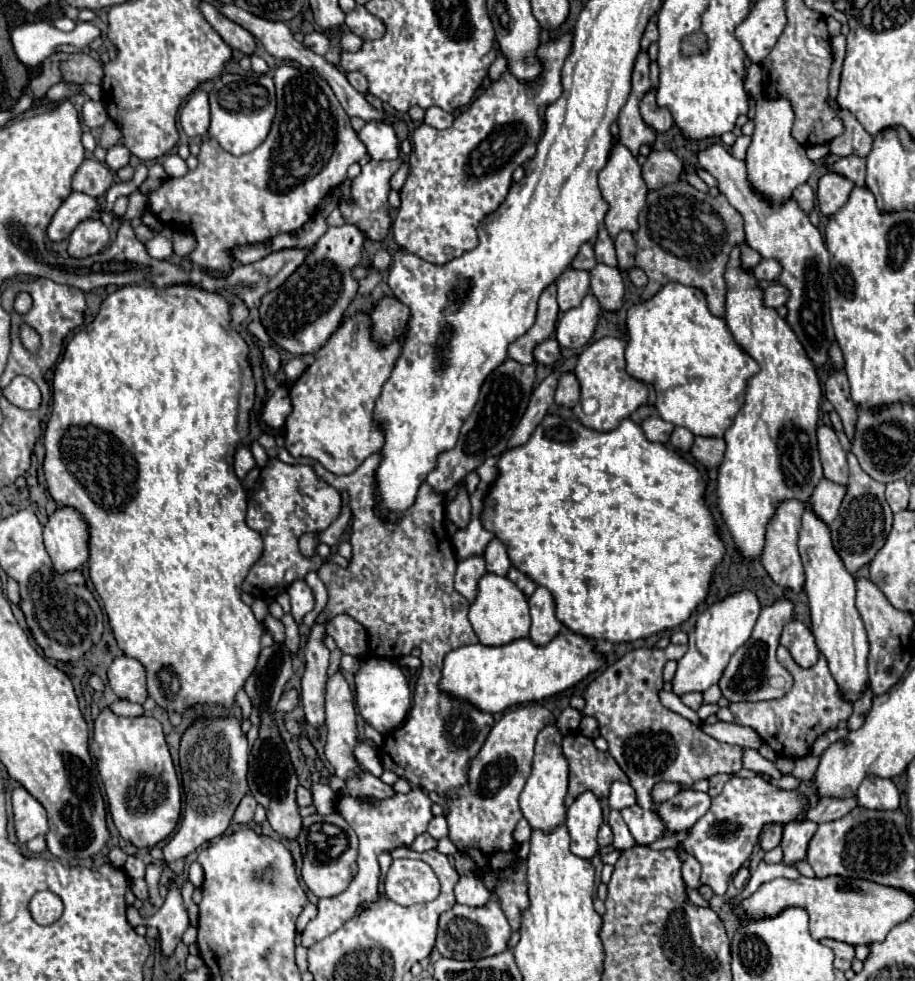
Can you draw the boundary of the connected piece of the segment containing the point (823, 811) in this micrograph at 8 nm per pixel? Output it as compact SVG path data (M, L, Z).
M822 797L814 805L814 809L806 811L806 819L812 819L816 823L824 821L834 821L856 809L856 797L846 797L846 799L836 799L836 797Z

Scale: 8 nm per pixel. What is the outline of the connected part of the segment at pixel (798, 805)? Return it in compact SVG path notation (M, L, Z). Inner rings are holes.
M732 777L722 793L712 799L712 807L704 817L696 821L692 833L684 839L684 849L694 855L702 865L700 881L716 895L724 895L728 881L742 867L742 863L750 857L752 847L756 845L760 831L766 823L788 823L796 819L808 807L808 797L798 789L782 789L770 785L762 777L742 779Z

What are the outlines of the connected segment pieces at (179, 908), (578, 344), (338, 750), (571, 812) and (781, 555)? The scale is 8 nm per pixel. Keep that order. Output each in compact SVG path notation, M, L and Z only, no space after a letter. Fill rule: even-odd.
M170 885L170 891L164 899L164 905L156 911L156 915L149 918L143 918L139 915L135 907L127 909L127 920L132 927L154 926L160 931L160 951L164 957L172 957L176 945L182 939L182 933L188 929L188 913L182 903L180 889Z
M588 293L580 307L574 307L566 311L564 317L560 317L556 325L556 333L554 333L560 347L582 349L584 345L588 345L596 331L600 315L602 315L600 303L596 301L592 293Z
M340 671L332 673L326 681L326 727L328 727L328 741L326 741L326 759L334 767L334 775L340 779L348 779L350 775L356 775L360 771L360 765L352 757L352 749L358 743L356 741L356 711L354 711L354 699L352 691Z
M584 791L566 811L570 833L570 851L578 857L592 859L598 851L596 835L602 825L602 805L592 791Z
M796 499L782 501L772 515L772 521L766 525L766 543L762 549L762 565L768 571L768 575L774 579L774 583L782 587L790 587L794 591L800 591L804 585L804 567L798 555L798 531L800 531L800 517L802 517L804 505Z

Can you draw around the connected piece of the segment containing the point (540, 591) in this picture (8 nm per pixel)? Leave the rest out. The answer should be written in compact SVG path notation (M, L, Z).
M536 587L532 597L528 597L532 627L530 639L536 645L546 645L562 629L562 623L556 619L556 603L552 593L546 587Z

